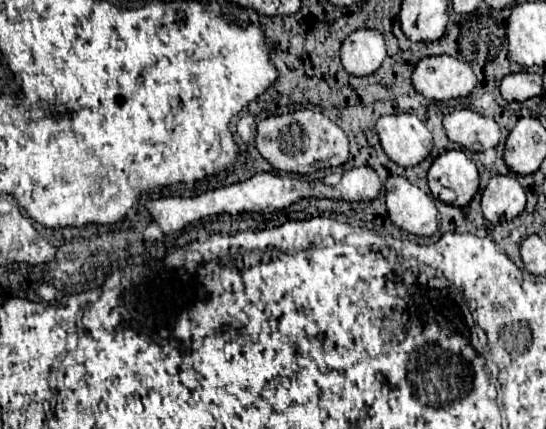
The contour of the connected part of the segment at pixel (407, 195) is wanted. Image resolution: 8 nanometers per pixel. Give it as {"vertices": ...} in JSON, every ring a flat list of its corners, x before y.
{"vertices":[[388,176,384,188,388,216,396,226,416,236,432,236,438,230,440,214,424,190,410,184,404,176]]}

